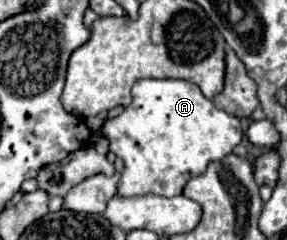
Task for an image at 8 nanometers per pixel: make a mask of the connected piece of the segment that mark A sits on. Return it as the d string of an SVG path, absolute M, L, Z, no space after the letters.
M139 80L133 86L133 102L117 118L105 120L99 134L109 140L109 148L123 160L123 172L117 184L119 196L179 196L185 184L205 172L207 164L227 156L243 138L237 116L217 108L203 96L201 88L187 80Z

